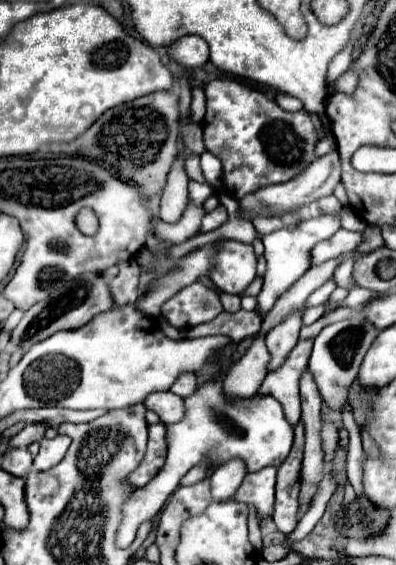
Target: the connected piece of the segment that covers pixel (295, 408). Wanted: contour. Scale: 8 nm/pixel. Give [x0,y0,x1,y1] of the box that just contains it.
[259,340,311,424]

